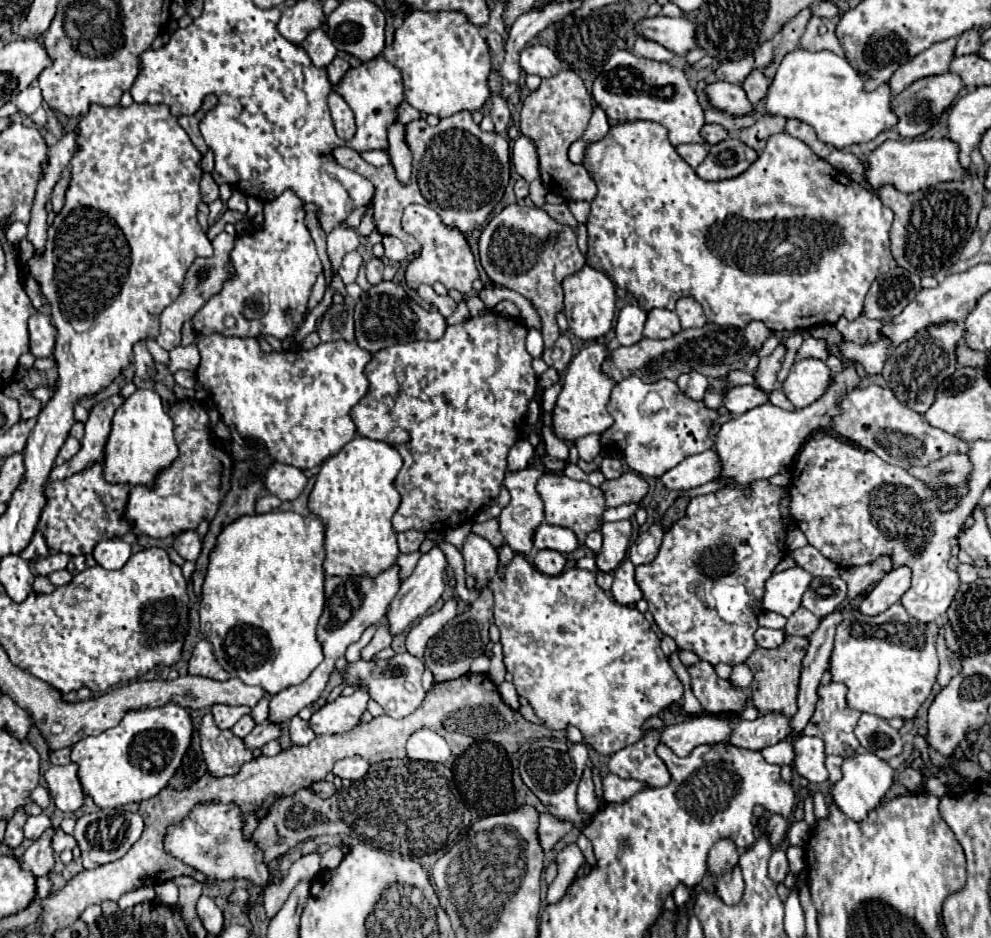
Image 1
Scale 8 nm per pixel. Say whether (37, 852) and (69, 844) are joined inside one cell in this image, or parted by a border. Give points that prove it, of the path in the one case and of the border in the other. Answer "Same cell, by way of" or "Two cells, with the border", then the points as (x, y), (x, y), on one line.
Two cells, with the border (56, 856), (53, 852), (53, 849), (51, 848), (51, 842), (53, 836), (55, 835), (57, 826)

